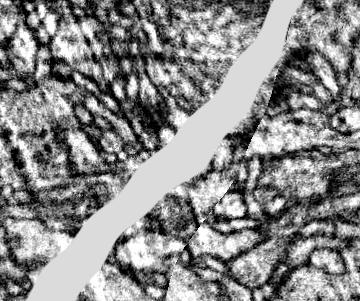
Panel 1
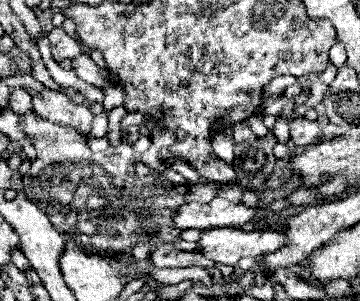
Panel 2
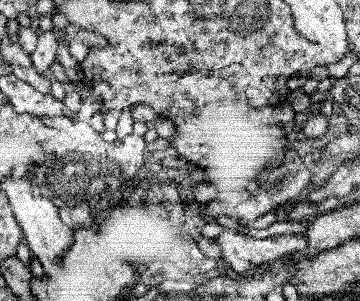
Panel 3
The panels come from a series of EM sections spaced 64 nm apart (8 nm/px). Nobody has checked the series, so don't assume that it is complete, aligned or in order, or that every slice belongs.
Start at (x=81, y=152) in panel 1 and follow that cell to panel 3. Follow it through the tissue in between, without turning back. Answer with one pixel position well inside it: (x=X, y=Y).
(x=25, y=100)

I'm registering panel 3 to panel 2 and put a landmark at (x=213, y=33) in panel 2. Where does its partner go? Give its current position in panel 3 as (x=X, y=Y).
(x=198, y=36)

